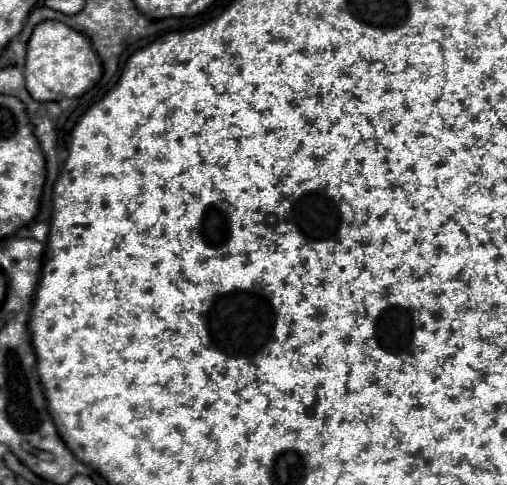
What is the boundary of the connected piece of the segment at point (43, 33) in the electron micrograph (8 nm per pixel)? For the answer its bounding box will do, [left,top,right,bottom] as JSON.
[24,21,100,101]

